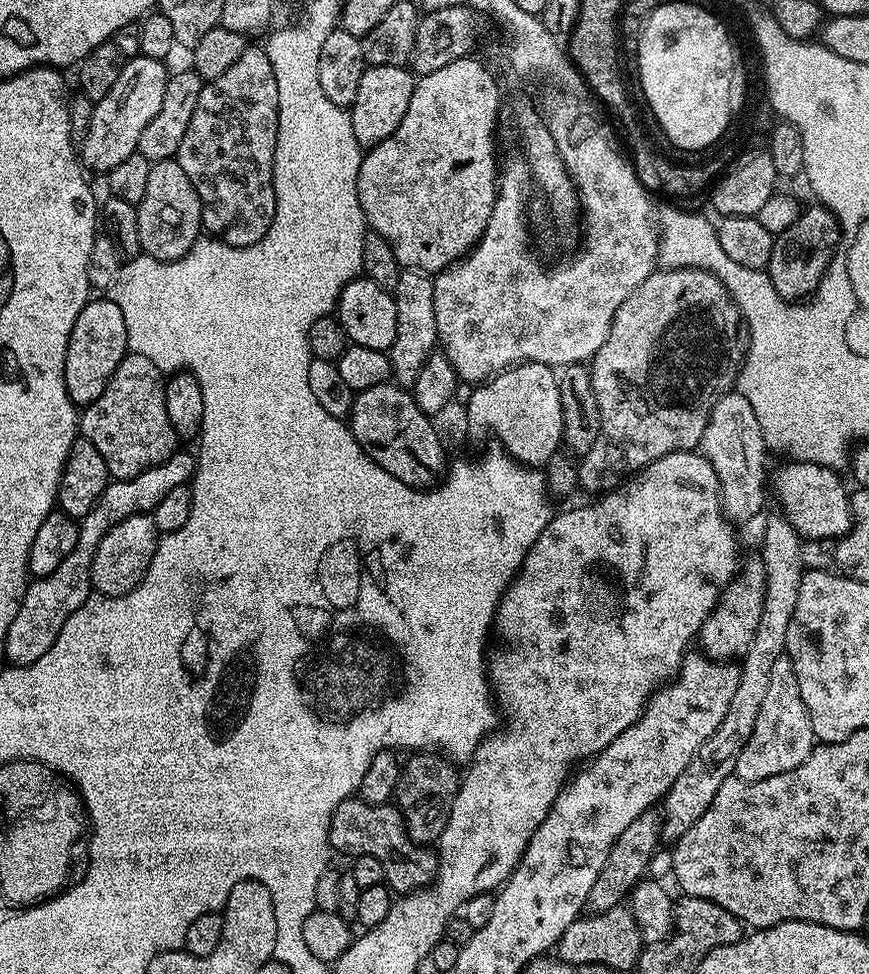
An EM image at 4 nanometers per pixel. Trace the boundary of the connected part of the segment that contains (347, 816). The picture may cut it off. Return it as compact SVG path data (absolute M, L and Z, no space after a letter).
M359 798L342 801L332 812L328 846L333 853L345 852L348 858L378 858L378 862L382 862L384 879L389 889L396 894L407 894L427 888L436 879L437 853L431 847L417 844L408 837L404 815L392 802L371 804Z

